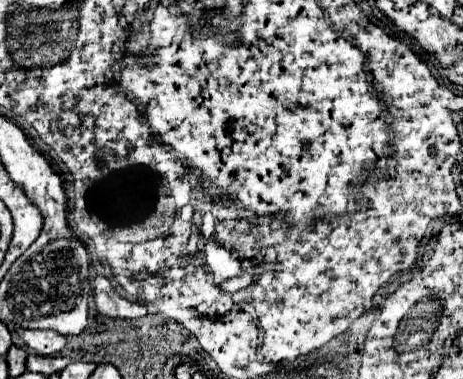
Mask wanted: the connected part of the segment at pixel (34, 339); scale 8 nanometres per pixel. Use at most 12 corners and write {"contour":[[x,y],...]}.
{"contour":[[27,330],[17,334],[31,350],[43,356],[57,354],[67,344],[53,330]]}

